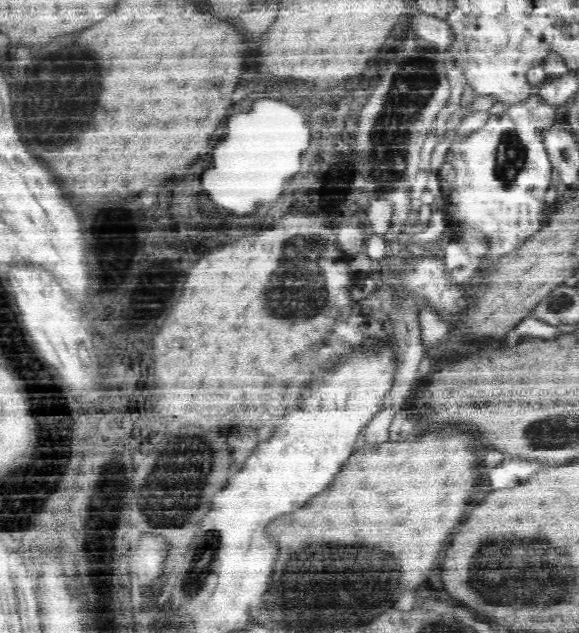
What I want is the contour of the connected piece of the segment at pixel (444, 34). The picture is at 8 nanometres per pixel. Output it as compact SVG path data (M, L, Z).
M416 16L412 24L416 36L433 43L439 50L445 54L451 54L450 48L456 40L456 31L450 22L436 19L430 16Z

